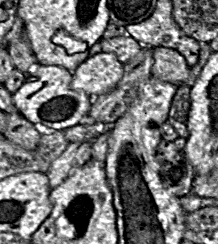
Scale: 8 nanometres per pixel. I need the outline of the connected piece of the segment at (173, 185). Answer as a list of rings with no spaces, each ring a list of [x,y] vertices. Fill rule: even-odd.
[[[163,138],[156,152],[159,174],[164,185],[178,198],[192,193],[196,171],[184,151],[176,148],[174,141]]]

